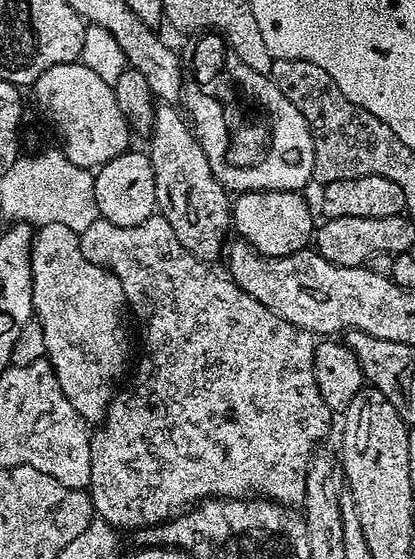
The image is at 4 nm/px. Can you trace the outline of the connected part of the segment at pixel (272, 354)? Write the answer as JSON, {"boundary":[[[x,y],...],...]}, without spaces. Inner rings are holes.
{"boundary":[[[161,215],[145,219],[145,223],[137,223],[137,227],[117,227],[117,223],[109,223],[99,216],[89,223],[85,231],[79,234],[81,251],[89,263],[97,263],[97,267],[107,269],[118,279],[127,296],[130,312],[143,324],[143,349],[147,352],[147,365],[143,365],[135,373],[135,382],[128,389],[120,388],[107,416],[101,422],[103,433],[95,433],[91,439],[91,484],[89,492],[98,520],[112,525],[117,531],[136,529],[142,531],[153,525],[161,525],[179,516],[188,507],[208,499],[247,499],[252,495],[277,501],[288,507],[302,506],[305,499],[305,479],[311,466],[311,458],[320,448],[319,440],[331,429],[333,411],[321,399],[321,391],[317,387],[317,375],[313,371],[313,355],[317,344],[316,338],[309,331],[281,319],[269,307],[257,303],[253,295],[235,284],[230,276],[218,277],[212,266],[199,261],[192,253],[181,247],[181,239],[173,235],[173,227]]]}

